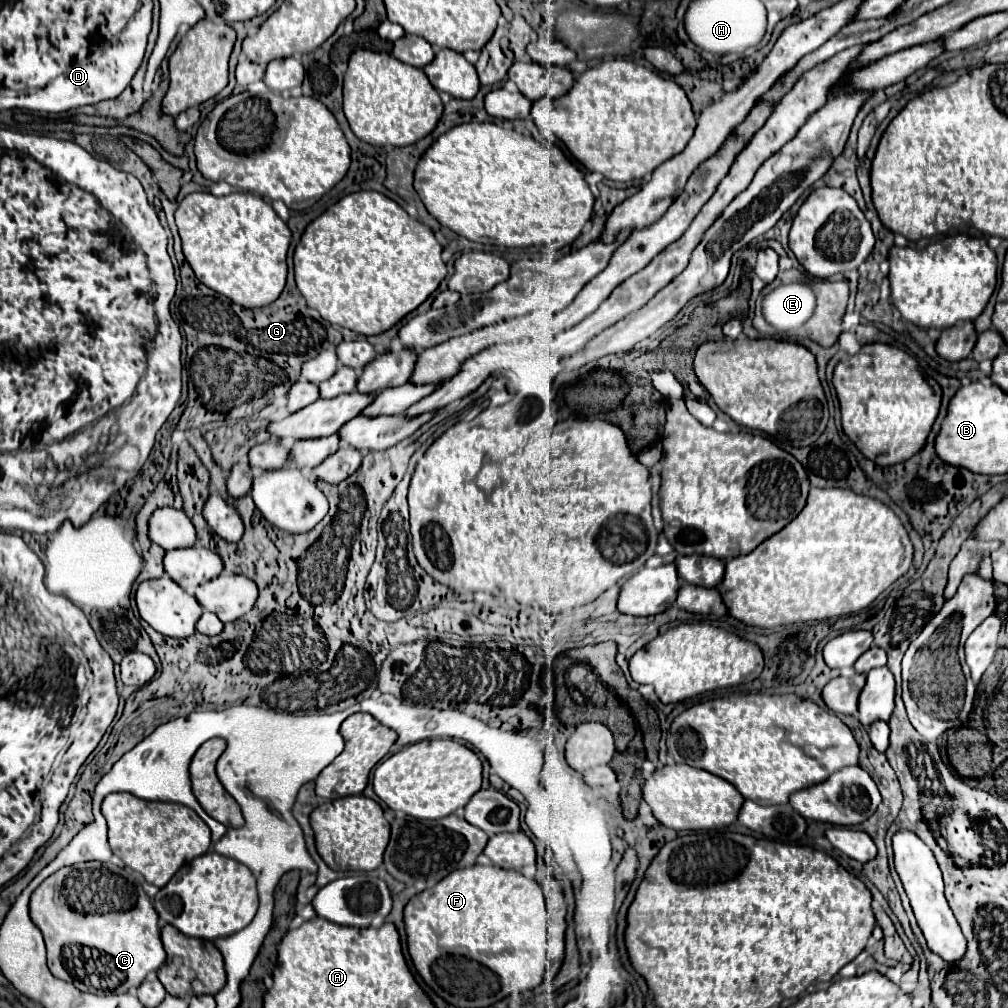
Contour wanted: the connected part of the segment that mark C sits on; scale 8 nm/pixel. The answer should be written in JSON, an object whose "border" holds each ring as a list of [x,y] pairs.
{"border":[[[81,862],[65,866],[51,874],[31,896],[31,920],[43,932],[47,946],[47,964],[53,976],[71,982],[81,992],[91,994],[123,994],[137,988],[149,972],[155,972],[165,962],[161,942],[159,914],[151,898],[141,886],[143,878],[131,868],[119,868],[111,862]]]}

